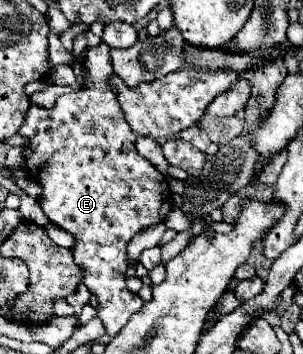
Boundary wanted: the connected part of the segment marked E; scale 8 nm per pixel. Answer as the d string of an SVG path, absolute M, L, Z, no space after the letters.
M101 41L97 47L89 47L85 53L85 65L89 71L91 87L83 87L73 95L61 95L53 109L31 105L19 133L29 137L29 145L25 149L25 169L43 185L39 205L55 225L75 235L77 243L71 251L77 259L77 265L85 269L83 283L99 299L99 319L105 325L107 337L115 337L129 321L129 317L143 307L143 299L131 293L125 285L127 243L135 233L161 223L171 211L173 199L165 175L161 175L151 161L135 151L137 135L133 129L129 129L119 101L107 83L107 77L113 73L111 47L105 45L105 41Z

